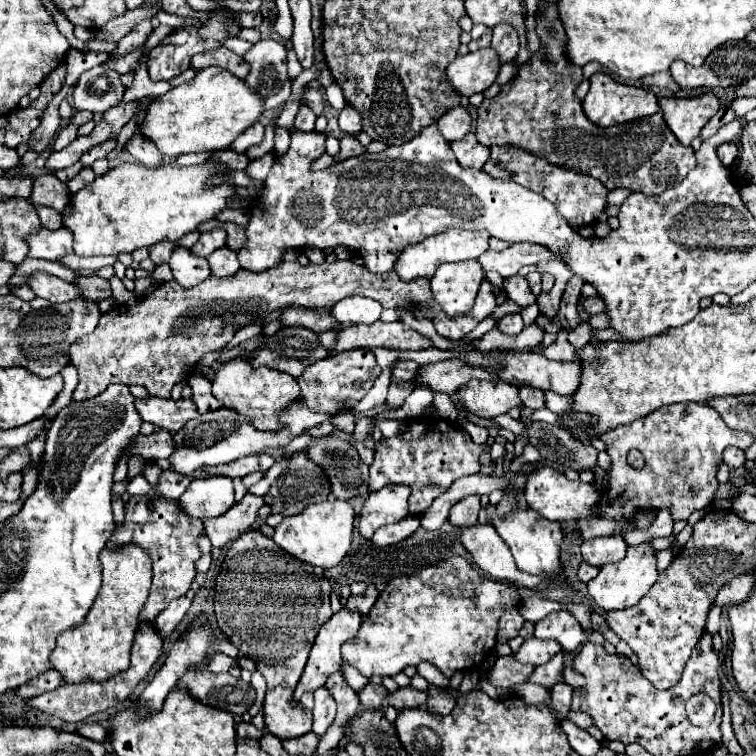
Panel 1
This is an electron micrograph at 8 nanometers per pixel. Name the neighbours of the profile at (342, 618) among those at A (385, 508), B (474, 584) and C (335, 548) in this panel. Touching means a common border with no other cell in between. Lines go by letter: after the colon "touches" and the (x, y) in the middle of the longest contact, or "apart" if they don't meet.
A: apart
B: touches (350, 639)
C: apart

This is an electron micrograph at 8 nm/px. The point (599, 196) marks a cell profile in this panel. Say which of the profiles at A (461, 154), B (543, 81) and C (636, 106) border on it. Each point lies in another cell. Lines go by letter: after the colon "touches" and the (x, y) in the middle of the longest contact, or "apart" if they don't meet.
A: touches (488, 158)
B: touches (554, 162)
C: apart

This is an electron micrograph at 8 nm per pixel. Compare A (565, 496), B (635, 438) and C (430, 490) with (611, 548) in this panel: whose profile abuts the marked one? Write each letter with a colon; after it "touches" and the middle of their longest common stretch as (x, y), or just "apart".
A: apart
B: touches (604, 535)
C: apart

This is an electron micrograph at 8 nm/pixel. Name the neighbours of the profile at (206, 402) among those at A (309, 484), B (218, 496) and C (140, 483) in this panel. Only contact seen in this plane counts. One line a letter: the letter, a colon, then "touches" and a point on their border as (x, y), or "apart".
A: apart
B: apart
C: apart

